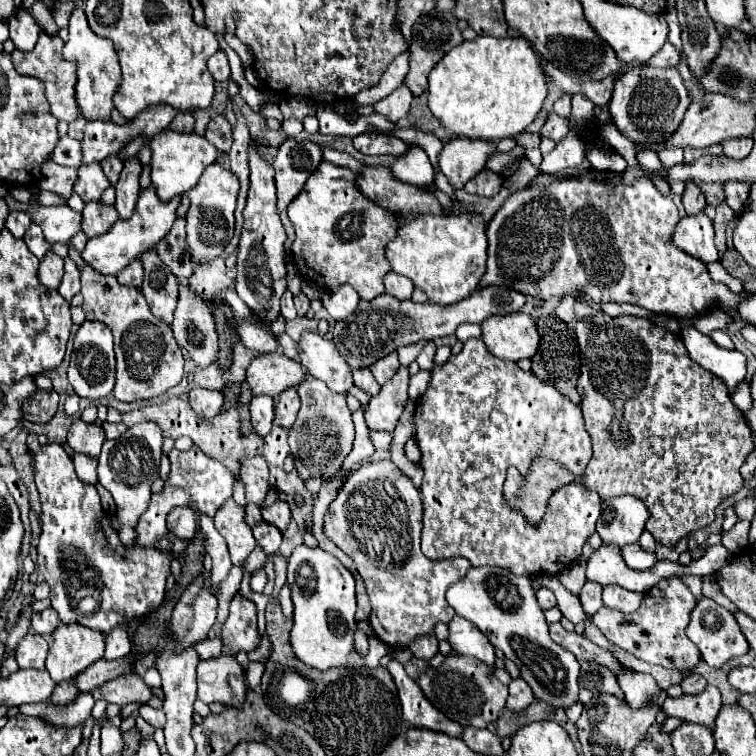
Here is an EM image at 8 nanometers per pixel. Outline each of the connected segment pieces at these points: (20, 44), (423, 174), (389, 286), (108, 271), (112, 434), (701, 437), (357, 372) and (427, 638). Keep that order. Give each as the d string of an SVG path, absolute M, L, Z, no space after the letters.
M19 8L13 12L9 20L9 34L17 50L29 52L31 48L35 48L40 32L41 29L35 18L27 10Z
M409 144L407 152L401 154L393 166L391 166L393 174L403 180L409 182L413 186L425 186L431 184L435 174L433 174L433 166L429 162L429 156L425 154L425 150L417 144Z
M389 272L385 276L385 292L393 294L399 300L407 300L413 294L413 282L407 280L407 276L401 276L397 272Z
M147 188L139 194L139 202L135 206L135 212L131 216L131 220L117 220L115 226L97 238L89 238L85 244L85 250L81 252L81 258L85 260L87 266L91 266L95 272L103 274L103 276L111 276L117 274L119 270L123 270L131 260L137 260L143 252L151 250L151 246L155 246L173 226L173 222L177 220L175 208L179 206L179 198L171 200L171 202L161 202L155 196L155 188Z
M103 422L103 430L105 430L105 434L107 434L107 440L115 440L115 438L119 438L127 428L125 428L123 422L119 422L119 424Z
M599 312L577 320L575 336L581 348L577 392L583 398L585 428L593 440L593 458L583 484L601 498L631 494L643 500L651 514L645 528L659 544L675 546L689 532L709 526L715 520L715 508L743 486L739 468L753 450L745 416L727 396L723 380L703 372L687 356L681 336L657 326L651 318L613 318Z
M355 368L353 370L353 378L355 378L355 386L361 388L361 390L365 390L371 396L375 396L381 390L381 384L373 378L373 374L371 374L369 368Z
M425 634L425 636L419 636L417 640L413 640L409 644L409 650L413 652L413 656L417 658L423 658L423 660L431 660L433 654L437 652L437 638L433 634Z

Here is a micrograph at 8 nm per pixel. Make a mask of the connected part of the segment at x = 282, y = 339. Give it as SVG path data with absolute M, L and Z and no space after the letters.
M285 332L285 334L281 334L281 336L277 336L277 340L279 340L279 344L281 344L281 348L283 348L283 354L285 356L289 356L289 358L297 358L297 352L299 352L299 344Z

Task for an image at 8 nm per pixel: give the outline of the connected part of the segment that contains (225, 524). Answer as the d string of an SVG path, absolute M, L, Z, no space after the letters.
M229 498L215 514L215 528L229 544L233 566L241 566L255 548L255 538L251 536L251 528L245 524L243 516L243 508L239 508L233 498Z

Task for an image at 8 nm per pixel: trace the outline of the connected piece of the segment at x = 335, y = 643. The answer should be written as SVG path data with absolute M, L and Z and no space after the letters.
M297 546L289 558L287 586L291 588L293 598L291 646L303 664L317 670L375 668L379 666L379 660L389 654L389 646L385 646L377 636L369 636L367 654L355 650L355 578L333 554L319 546Z

